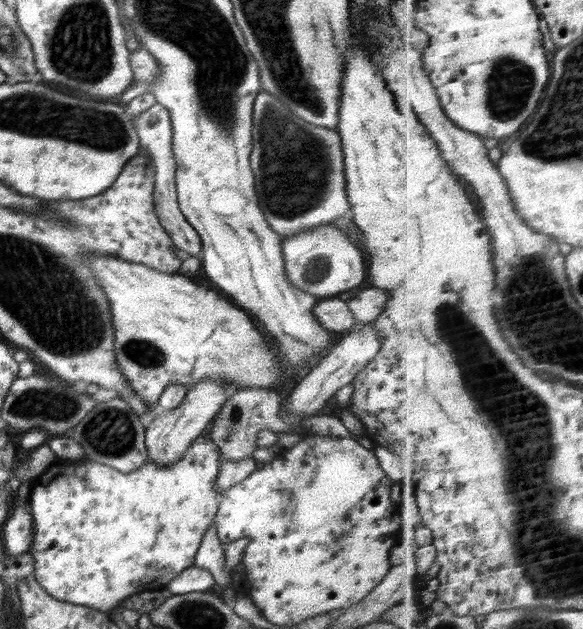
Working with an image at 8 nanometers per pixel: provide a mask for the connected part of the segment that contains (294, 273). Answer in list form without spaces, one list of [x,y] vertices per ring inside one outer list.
[[[321,225],[310,231],[300,232],[281,242],[282,256],[284,256],[284,273],[289,284],[304,290],[317,298],[330,298],[334,294],[357,291],[367,282],[367,268],[365,256],[360,249],[352,245],[347,233],[334,225]]]

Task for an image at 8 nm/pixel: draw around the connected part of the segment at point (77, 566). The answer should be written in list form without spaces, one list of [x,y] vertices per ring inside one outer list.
[[[210,429],[198,435],[197,439],[184,451],[184,455],[172,465],[160,466],[160,463],[146,461],[140,468],[129,473],[118,472],[106,464],[96,461],[82,460],[58,460],[48,467],[39,477],[32,482],[31,492],[28,499],[30,500],[30,512],[34,520],[34,538],[29,553],[34,558],[34,571],[31,581],[43,589],[46,594],[56,600],[77,604],[84,607],[95,608],[96,610],[107,613],[120,605],[124,599],[133,594],[142,591],[154,591],[164,588],[175,576],[178,576],[185,568],[194,565],[194,555],[199,549],[204,532],[210,528],[216,516],[219,499],[216,492],[215,482],[220,468],[220,460],[223,460],[220,447],[214,444]]]

